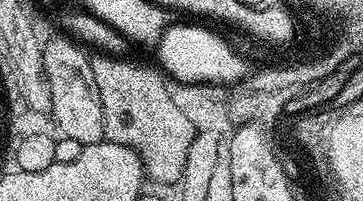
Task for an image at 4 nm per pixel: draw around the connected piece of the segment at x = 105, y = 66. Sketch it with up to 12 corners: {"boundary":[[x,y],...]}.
{"boundary":[[91,58],[103,133],[177,184],[196,123],[162,91],[157,66]]}

